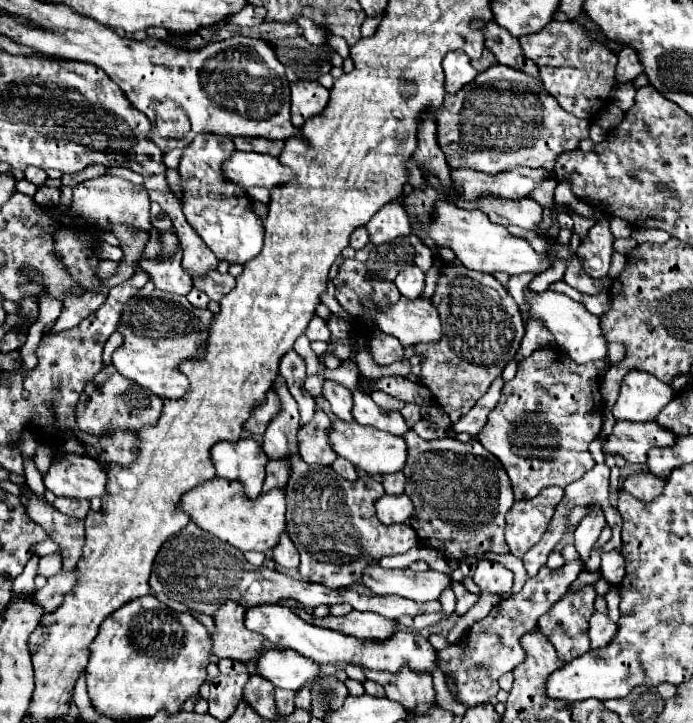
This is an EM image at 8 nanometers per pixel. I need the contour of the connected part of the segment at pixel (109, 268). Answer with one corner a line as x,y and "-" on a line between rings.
100,261
100,263
98,263
98,279
106,281
108,277
112,277
112,275
114,275
116,267
118,267
118,263
116,263
116,261

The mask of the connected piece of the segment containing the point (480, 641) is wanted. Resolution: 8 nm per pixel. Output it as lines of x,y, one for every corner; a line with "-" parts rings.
582,559
570,561
560,569
542,567
536,577
526,581
520,593
492,607
492,611
484,619
474,623
470,631
458,643
438,651
438,657
440,657
438,667
456,679
462,703
474,707
474,705
490,701
490,697
494,697
500,691
498,687
500,675
514,671
514,667
518,667
526,659
526,653
522,651
522,645
520,645
520,637
536,629
538,617
544,611
548,611
566,593
570,583
576,581
576,577
582,571
584,571

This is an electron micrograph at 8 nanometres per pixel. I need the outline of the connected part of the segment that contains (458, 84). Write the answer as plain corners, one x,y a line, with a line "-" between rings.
452,51
442,61
446,73
446,91
458,93
466,83
472,83
478,71
470,65
470,57
464,51

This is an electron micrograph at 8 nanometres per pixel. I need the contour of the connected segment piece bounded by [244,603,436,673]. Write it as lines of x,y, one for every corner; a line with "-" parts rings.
280,603
270,605
256,605
248,607
244,625
250,631
256,631
264,635
274,647
278,649
294,649
304,657
310,657
316,663
332,663
332,665
344,665
344,663
356,663
358,667
368,669
380,669
380,671
398,671
402,667
410,667
418,673
428,671
436,667
436,649
430,645
430,641
420,633
396,633
392,639
386,641
366,641
350,635
340,635
332,629
322,629
316,625
310,625
302,621
290,607
284,607

